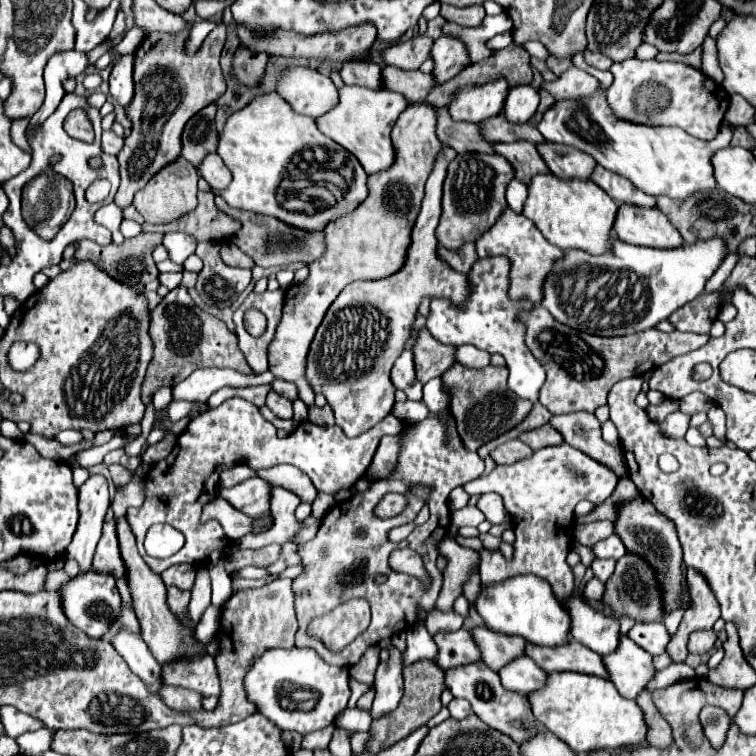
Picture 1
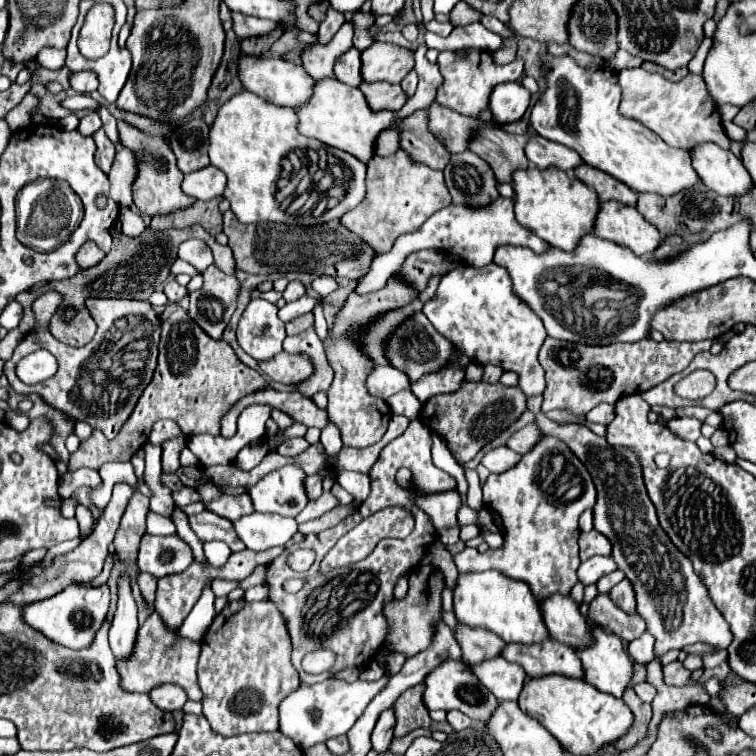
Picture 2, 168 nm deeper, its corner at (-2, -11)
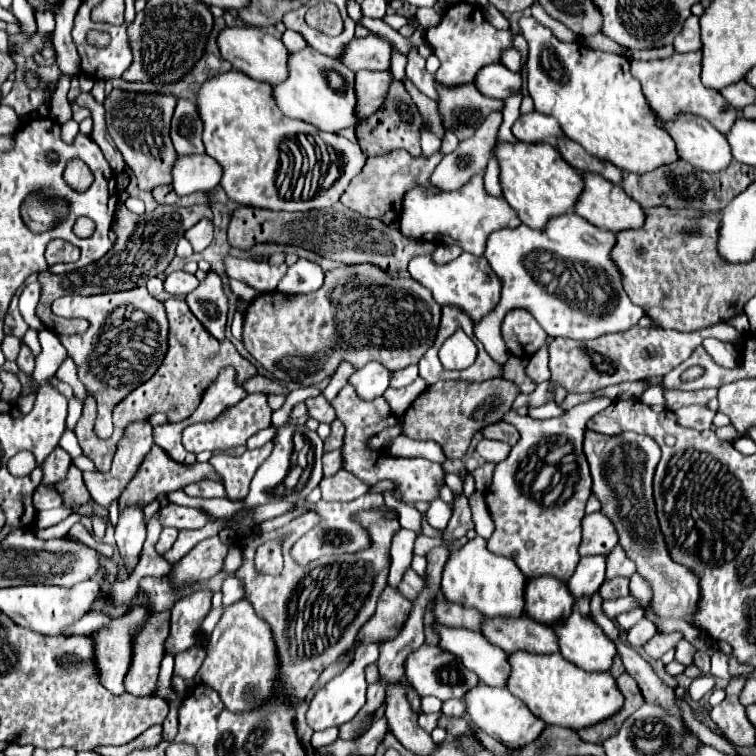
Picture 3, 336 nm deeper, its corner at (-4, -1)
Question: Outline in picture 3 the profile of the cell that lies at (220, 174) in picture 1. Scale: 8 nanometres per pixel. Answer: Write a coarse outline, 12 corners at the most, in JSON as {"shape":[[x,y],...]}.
{"shape":[[208,154],[178,156],[172,166],[176,194],[212,190],[220,164]]}

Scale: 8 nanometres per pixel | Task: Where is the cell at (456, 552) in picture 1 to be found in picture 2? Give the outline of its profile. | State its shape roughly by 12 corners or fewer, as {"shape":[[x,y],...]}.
{"shape":[[436,566],[410,574],[404,600],[386,616],[386,644],[414,656],[442,620],[444,576]]}

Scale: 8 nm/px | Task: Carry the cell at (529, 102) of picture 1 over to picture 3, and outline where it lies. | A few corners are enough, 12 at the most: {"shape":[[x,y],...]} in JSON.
{"shape":[[488,64],[474,84],[484,96],[504,100],[522,78],[502,64]]}

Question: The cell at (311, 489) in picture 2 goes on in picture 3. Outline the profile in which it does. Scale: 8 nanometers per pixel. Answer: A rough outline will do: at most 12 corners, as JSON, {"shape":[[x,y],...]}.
{"shape":[[342,450],[322,456],[324,476],[334,476],[342,470]]}

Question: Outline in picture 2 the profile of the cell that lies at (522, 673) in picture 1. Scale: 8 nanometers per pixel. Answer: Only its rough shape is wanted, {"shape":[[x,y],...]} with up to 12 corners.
{"shape":[[502,656],[470,668],[498,700],[518,700],[528,676]]}

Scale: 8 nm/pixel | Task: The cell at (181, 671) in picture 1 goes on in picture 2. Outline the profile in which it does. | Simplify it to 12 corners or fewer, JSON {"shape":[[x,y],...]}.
{"shape":[[154,610],[134,660],[116,660],[122,686],[178,684],[202,702],[200,642],[170,630]]}

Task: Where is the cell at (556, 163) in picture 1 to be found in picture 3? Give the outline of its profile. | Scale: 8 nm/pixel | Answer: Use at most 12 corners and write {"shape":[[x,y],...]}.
{"shape":[[540,112],[520,114],[512,134],[522,142],[554,142],[560,124]]}

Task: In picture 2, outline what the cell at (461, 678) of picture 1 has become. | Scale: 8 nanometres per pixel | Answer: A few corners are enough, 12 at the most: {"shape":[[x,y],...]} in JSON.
{"shape":[[464,662],[424,680],[428,710],[460,710],[484,726],[498,698]]}

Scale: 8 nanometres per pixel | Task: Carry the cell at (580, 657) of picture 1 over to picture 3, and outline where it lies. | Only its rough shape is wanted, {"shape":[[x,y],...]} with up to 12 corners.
{"shape":[[486,618],[482,634],[506,654],[558,652],[550,626]]}

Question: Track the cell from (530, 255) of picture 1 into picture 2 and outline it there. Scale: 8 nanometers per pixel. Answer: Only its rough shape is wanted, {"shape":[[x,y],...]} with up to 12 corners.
{"shape":[[514,200],[450,204],[402,234],[354,290],[382,288],[416,250],[442,248],[490,264],[496,248],[548,242],[518,224]]}

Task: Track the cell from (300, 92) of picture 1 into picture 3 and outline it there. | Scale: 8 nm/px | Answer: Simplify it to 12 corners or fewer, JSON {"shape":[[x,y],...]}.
{"shape":[[228,26],[218,48],[234,70],[276,84],[286,78],[282,40]]}

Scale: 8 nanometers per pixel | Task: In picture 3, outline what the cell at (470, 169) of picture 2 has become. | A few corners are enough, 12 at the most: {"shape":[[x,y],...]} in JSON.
{"shape":[[502,112],[488,114],[432,172],[444,192],[464,186],[492,156]]}

